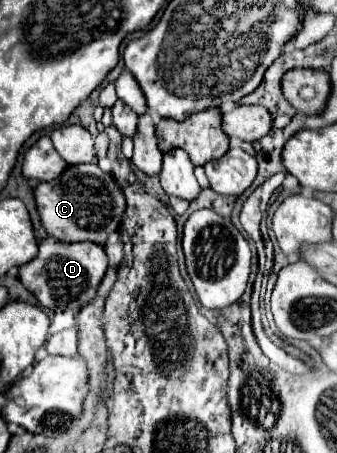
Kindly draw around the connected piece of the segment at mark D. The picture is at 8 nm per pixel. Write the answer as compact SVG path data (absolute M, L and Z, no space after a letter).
M47 237L39 243L39 255L27 265L19 267L21 283L37 297L37 301L51 311L79 311L91 303L97 295L99 283L107 273L109 257L103 247L81 241L81 243L63 243Z

